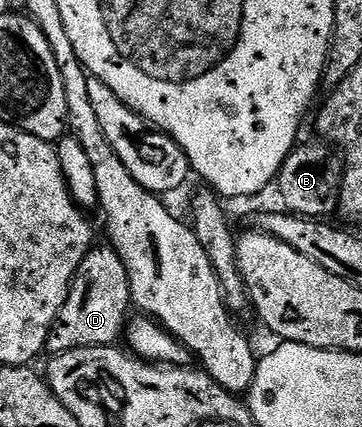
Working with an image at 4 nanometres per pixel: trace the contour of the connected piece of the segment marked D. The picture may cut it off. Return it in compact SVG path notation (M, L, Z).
M92 246L91 252L75 270L75 278L67 290L65 305L61 305L47 338L46 350L51 355L82 347L109 347L118 344L124 334L129 322L127 310L132 310L133 307L129 273L114 247L99 246Z

